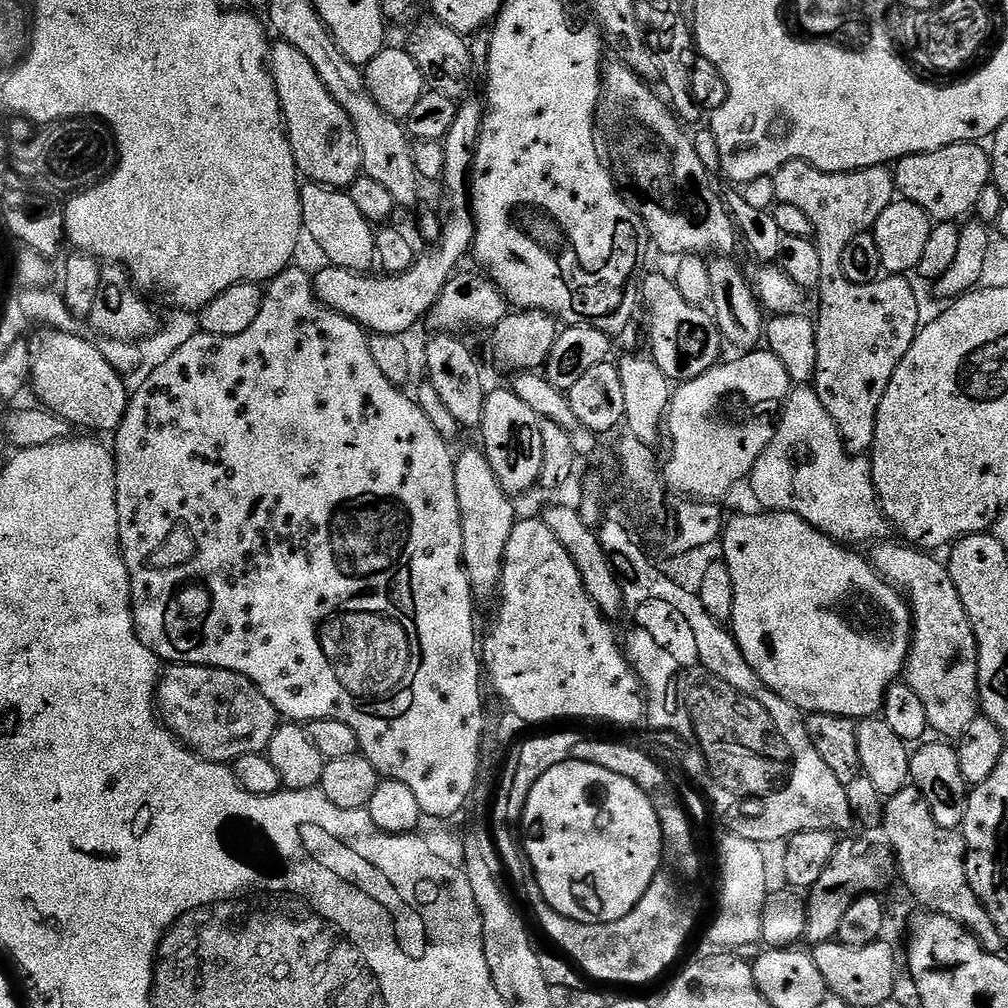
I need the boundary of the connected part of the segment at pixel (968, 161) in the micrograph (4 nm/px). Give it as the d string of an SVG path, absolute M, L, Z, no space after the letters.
M976 142L951 144L933 152L901 156L894 164L897 193L903 199L922 206L933 221L963 221L975 209L982 190L992 179L992 157L980 147Z

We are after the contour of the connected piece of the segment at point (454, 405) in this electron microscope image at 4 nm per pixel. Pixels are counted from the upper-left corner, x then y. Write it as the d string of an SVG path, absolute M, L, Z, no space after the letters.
M436 334L431 338L433 340L424 348L424 356L428 359L427 383L438 390L438 395L449 408L450 414L458 418L461 429L479 429L489 389L484 388L484 376L480 373L480 364L476 361L471 346L456 334Z

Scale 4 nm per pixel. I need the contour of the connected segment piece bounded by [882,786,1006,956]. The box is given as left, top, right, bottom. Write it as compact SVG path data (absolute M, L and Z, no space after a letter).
M914 786L898 790L898 794L887 797L884 804L882 833L888 841L887 847L896 857L899 879L904 879L908 892L920 903L926 912L937 912L954 922L958 922L990 954L1004 956L1006 942L994 926L994 918L986 906L974 894L968 881L966 862L968 850L964 846L964 837L955 828L943 828L934 822L926 798Z

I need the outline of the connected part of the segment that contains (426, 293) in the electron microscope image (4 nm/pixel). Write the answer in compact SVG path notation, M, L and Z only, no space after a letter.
M476 94L469 95L467 98L459 101L454 126L450 126L450 134L442 142L444 145L444 174L442 177L443 196L440 199L440 214L442 234L439 243L435 245L428 253L417 255L410 270L398 272L395 274L365 274L362 272L351 272L345 268L339 268L336 264L328 264L320 273L315 273L312 289L316 291L316 296L330 310L341 312L346 318L350 318L355 324L360 325L365 332L372 336L403 336L409 335L408 331L416 323L423 321L428 315L428 311L438 302L442 290L452 279L456 268L464 260L464 255L473 251L476 242L476 218L472 215L472 205L470 203L470 173L472 163L476 157L476 147L478 138L482 130L482 122L486 104L483 99L480 100Z

